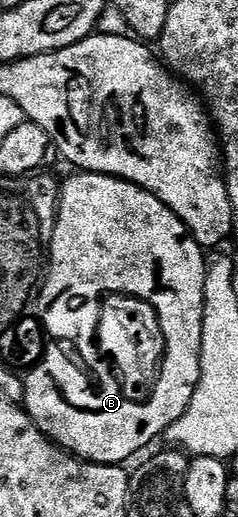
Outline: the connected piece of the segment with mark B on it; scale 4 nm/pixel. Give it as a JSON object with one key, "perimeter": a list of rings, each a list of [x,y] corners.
{"perimeter":[[[78,171],[59,188],[57,224],[53,239],[47,245],[47,275],[39,288],[39,320],[47,337],[47,347],[30,376],[24,377],[23,407],[37,423],[37,429],[48,436],[58,448],[91,464],[124,465],[124,460],[141,452],[153,439],[160,437],[187,410],[201,377],[201,339],[205,309],[205,270],[207,256],[180,218],[159,198],[117,176],[100,176],[97,172]]]}

